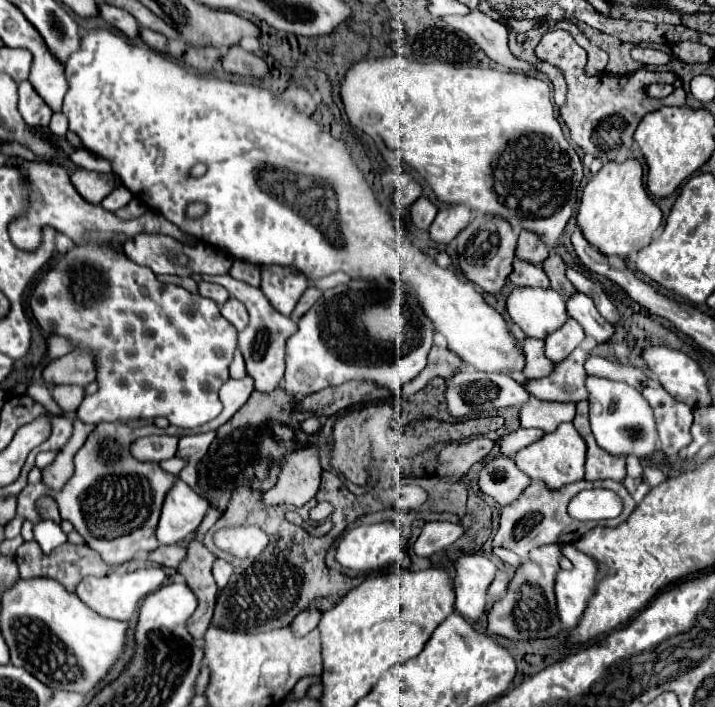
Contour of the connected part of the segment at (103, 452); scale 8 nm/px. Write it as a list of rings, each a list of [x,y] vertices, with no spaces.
[[[101,422],[89,434],[85,444],[77,450],[75,474],[63,486],[63,490],[53,492],[43,482],[27,484],[19,494],[17,514],[39,522],[35,512],[35,500],[39,496],[53,496],[59,504],[61,518],[69,520],[75,530],[85,538],[85,542],[97,550],[107,564],[123,564],[131,560],[137,552],[151,552],[159,546],[155,538],[155,528],[159,522],[163,498],[167,490],[173,486],[177,476],[167,474],[159,468],[157,462],[139,462],[129,456],[129,444],[139,436],[163,434],[161,428],[145,426],[145,428],[129,428],[121,422]]]

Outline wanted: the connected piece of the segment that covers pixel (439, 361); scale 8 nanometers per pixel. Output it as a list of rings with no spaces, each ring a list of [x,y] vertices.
[[[433,346],[431,354],[429,354],[429,364],[427,368],[419,374],[419,378],[415,378],[415,382],[409,382],[403,390],[403,396],[411,396],[415,392],[419,392],[427,380],[435,378],[435,376],[441,376],[441,378],[451,378],[451,374],[455,374],[455,370],[461,366],[461,358],[457,358],[457,354],[453,354],[451,350],[447,348],[439,348],[439,346]]]

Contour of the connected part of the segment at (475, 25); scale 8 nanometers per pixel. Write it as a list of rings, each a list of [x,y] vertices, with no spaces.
[[[481,10],[469,12],[465,16],[445,16],[443,18],[455,30],[465,32],[491,60],[503,64],[515,72],[531,72],[535,70],[531,64],[517,60],[507,46],[507,26],[485,16]]]

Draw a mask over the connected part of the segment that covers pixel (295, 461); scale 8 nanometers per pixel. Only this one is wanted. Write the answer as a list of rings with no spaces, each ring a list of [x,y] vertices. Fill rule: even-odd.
[[[305,446],[293,452],[279,474],[273,490],[267,490],[261,500],[265,506],[293,504],[303,506],[315,498],[321,480],[321,464],[315,446]]]

